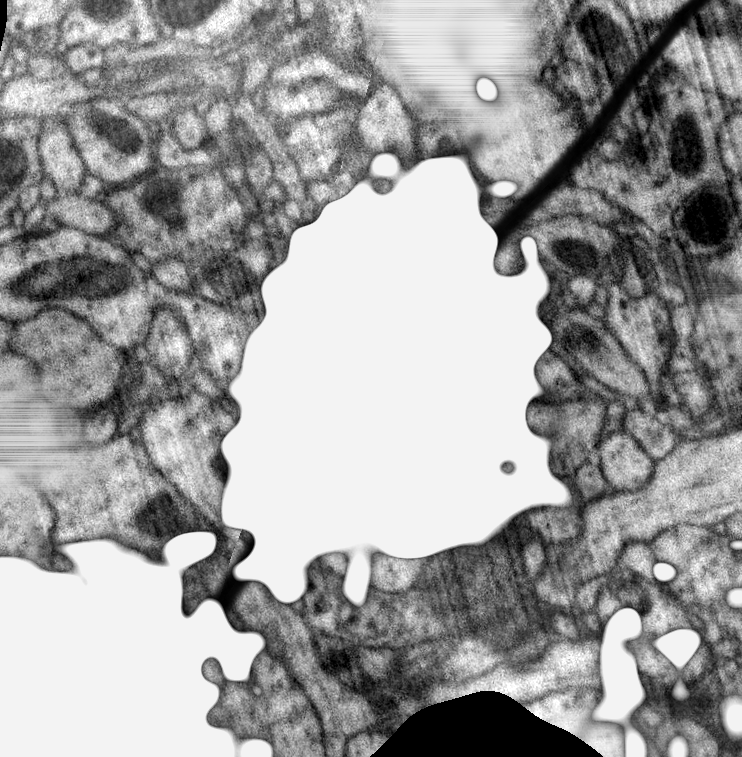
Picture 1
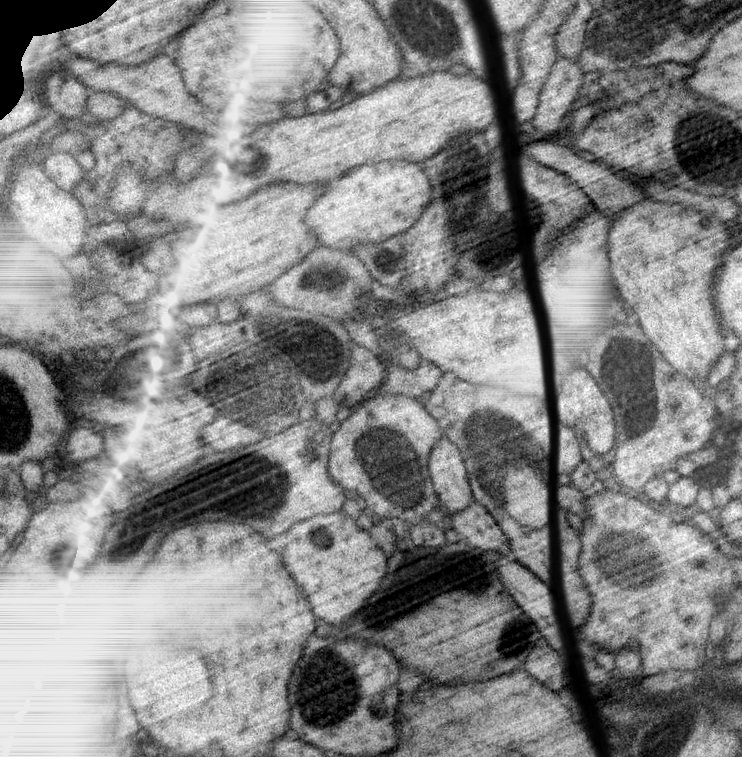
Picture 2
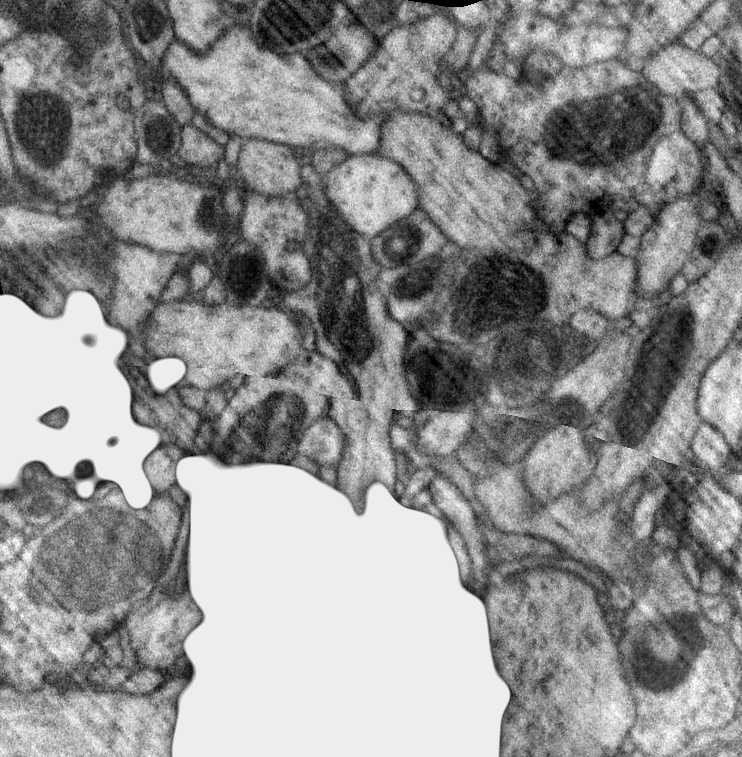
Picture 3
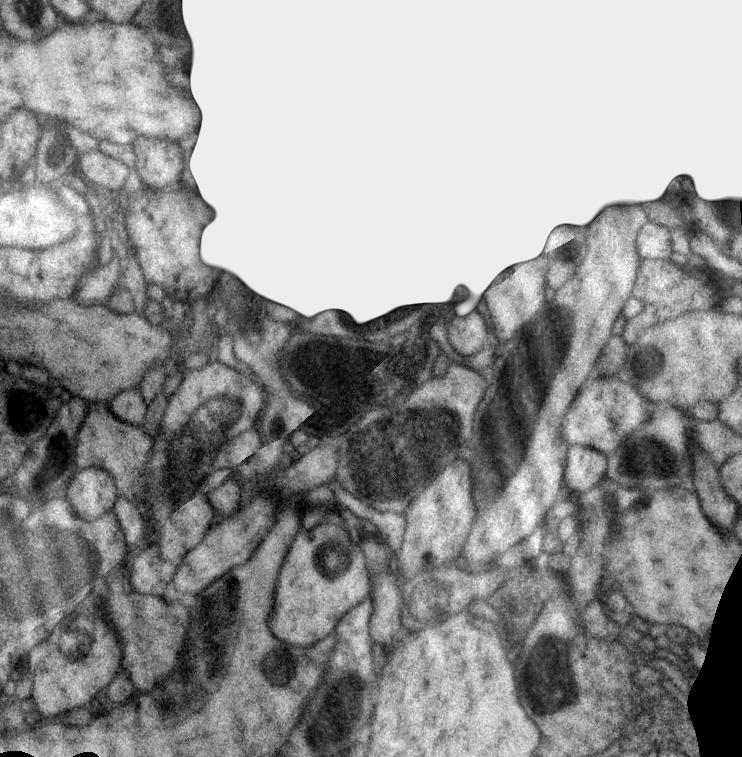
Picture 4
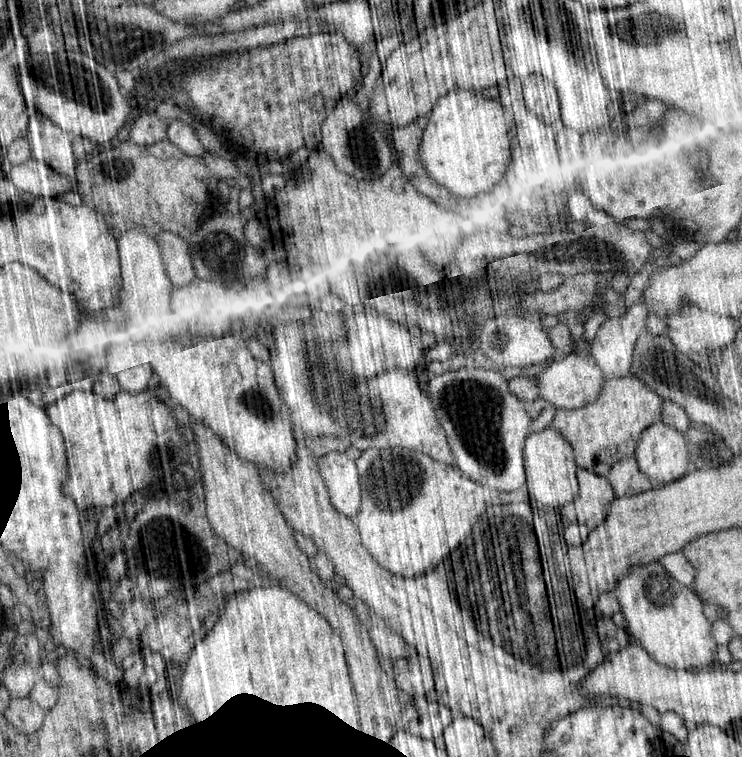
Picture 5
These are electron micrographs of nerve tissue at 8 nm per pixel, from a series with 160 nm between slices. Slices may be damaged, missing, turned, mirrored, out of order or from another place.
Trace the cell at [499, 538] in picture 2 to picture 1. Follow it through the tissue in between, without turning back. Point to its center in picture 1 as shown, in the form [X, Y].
[560, 521]

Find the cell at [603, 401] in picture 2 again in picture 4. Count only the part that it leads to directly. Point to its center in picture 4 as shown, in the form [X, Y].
[102, 441]

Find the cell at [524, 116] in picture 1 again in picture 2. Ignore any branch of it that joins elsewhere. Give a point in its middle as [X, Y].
[375, 202]

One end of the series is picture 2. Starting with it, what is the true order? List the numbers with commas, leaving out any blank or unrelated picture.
2, 3, 4, 5, 1

